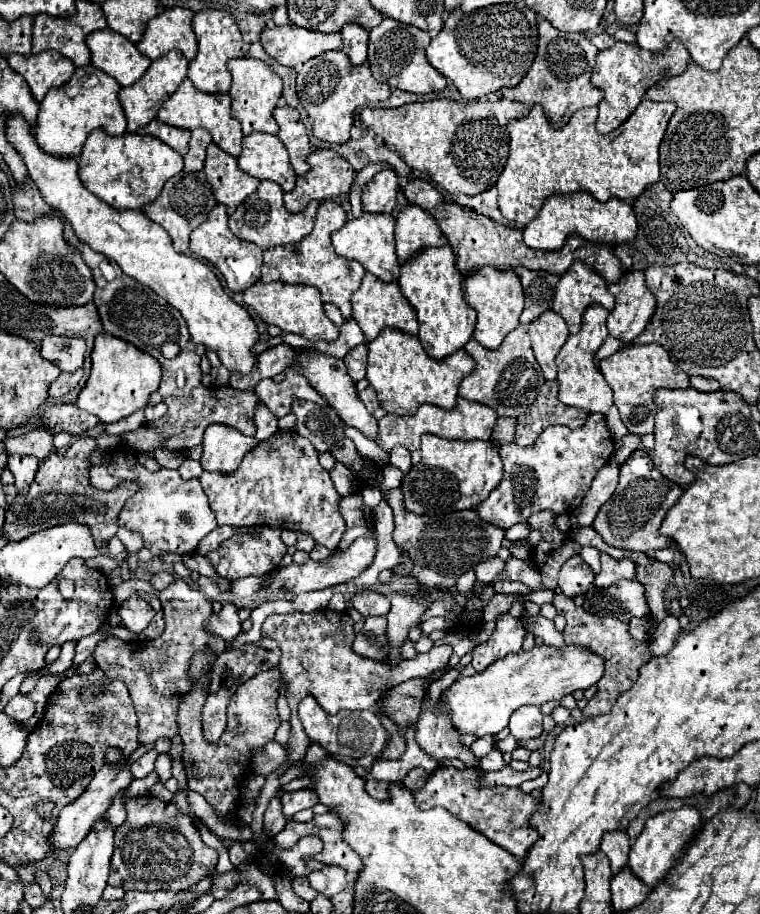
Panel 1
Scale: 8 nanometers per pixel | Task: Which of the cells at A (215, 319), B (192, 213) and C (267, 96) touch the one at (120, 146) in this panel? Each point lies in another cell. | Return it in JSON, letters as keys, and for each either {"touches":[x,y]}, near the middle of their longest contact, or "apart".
{"A":{"touches":[97,195]},"B":{"touches":[162,188]},"C":"apart"}

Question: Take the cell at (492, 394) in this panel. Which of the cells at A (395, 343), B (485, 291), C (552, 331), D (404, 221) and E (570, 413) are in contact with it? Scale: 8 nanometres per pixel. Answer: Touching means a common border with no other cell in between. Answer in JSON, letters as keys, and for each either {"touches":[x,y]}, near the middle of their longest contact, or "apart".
{"A":{"touches":[468,372]},"B":{"touches":[498,346]},"C":{"touches":[534,354]},"D":"apart","E":{"touches":[532,402]}}

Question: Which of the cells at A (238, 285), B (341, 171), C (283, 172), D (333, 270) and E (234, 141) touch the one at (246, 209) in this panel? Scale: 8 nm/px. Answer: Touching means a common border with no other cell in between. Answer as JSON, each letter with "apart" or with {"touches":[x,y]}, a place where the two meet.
{"A":{"touches":[240,237]},"B":{"touches":[297,212]},"C":{"touches":[275,182]},"D":{"touches":[302,238]},"E":"apart"}

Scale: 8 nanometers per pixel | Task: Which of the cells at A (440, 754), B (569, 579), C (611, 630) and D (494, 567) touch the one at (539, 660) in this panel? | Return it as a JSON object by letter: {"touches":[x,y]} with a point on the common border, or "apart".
{"A":{"touches":[449,718]},"B":"apart","C":{"touches":[594,653]},"D":"apart"}

